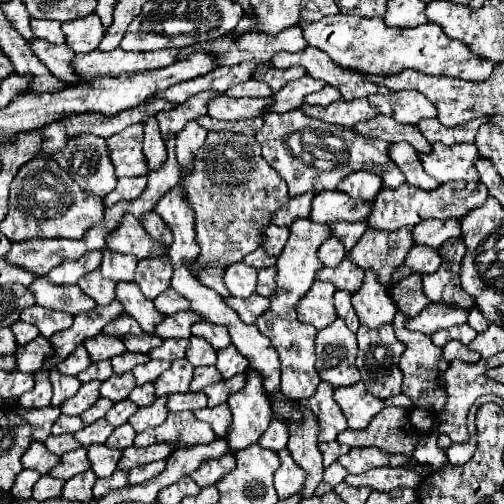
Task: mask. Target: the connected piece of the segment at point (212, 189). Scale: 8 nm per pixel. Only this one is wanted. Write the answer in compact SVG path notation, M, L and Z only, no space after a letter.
M213 130L207 132L207 140L203 148L195 154L195 168L191 174L183 176L183 194L185 200L195 210L195 230L197 244L201 246L201 254L197 258L199 268L227 268L235 262L241 262L249 252L257 250L263 244L263 228L271 222L271 216L277 208L287 204L287 184L283 184L281 176L263 160L259 142L255 136L237 134L231 130Z

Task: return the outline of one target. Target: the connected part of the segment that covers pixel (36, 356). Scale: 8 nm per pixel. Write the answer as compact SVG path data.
M37 336L35 340L31 340L31 344L25 346L17 346L17 368L25 370L25 372L37 372L41 368L41 364L45 362L47 356L51 356L51 344L47 338Z

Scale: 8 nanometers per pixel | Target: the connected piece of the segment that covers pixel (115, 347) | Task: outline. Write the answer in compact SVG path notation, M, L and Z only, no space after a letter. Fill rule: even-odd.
M99 334L99 336L87 338L85 340L85 348L87 348L87 352L89 352L93 362L111 360L113 356L119 356L119 354L123 354L127 350L121 338L107 336L107 334Z

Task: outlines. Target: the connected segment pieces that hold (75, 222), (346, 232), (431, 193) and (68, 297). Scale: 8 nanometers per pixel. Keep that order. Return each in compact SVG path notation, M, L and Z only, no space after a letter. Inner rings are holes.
M35 158L25 164L11 182L9 214L1 222L1 234L11 242L31 238L79 238L93 224L103 220L103 200L83 192L71 176L51 158Z
M339 222L339 224L329 224L329 228L333 230L333 236L345 244L345 250L349 252L359 242L359 236L363 236L367 224L365 222Z
M447 182L441 184L437 190L421 190L415 188L413 184L403 184L397 190L383 190L375 198L373 212L367 218L367 224L377 228L377 230L399 230L403 226L413 228L415 224L427 220L427 218L463 218L467 212L479 208L487 200L487 188L481 182Z
M47 276L35 278L29 286L29 292L35 296L35 302L39 306L69 312L73 316L77 312L87 312L87 310L95 308L95 300L91 300L87 294L83 294L79 290L79 286L51 284L51 280L47 280Z

